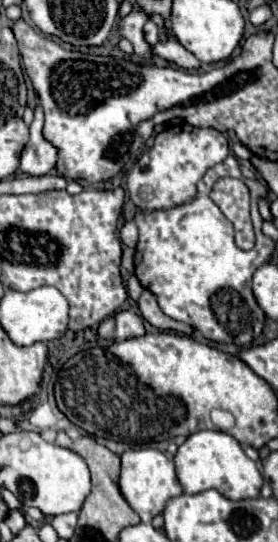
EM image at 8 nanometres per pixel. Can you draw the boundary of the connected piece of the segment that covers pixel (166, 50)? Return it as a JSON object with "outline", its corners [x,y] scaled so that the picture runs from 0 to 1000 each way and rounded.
{"outline":[[[633,74],[568,77],[568,81],[554,85],[554,96],[561,96],[576,107],[590,107],[590,111],[604,111],[604,114],[647,122],[647,125],[669,125],[669,129],[705,129],[705,125],[719,125],[719,111],[712,111],[698,100],[683,100],[683,96],[676,96],[655,81],[640,81]]]}

